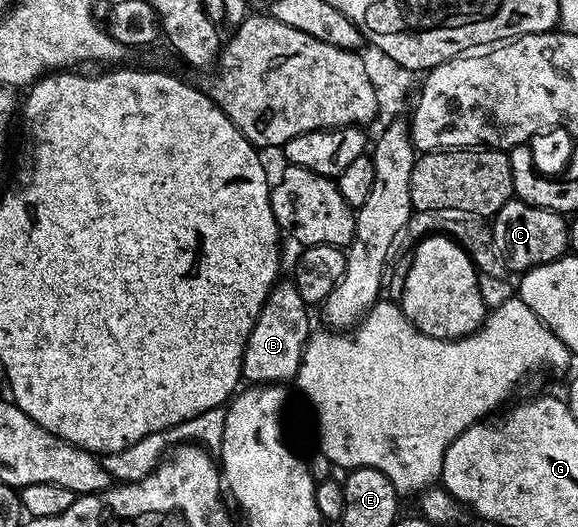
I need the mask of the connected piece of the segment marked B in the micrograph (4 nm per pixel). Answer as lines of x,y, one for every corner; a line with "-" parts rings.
283,279
274,284
244,349
242,378
246,382
253,385
275,385
296,376
305,343
313,329
309,311
309,305
299,296
297,286
292,280

